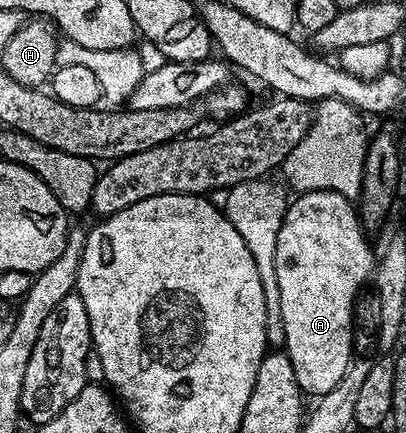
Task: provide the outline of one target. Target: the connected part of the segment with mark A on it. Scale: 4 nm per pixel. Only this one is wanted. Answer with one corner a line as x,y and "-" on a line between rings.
316,186
313,192
304,192
296,201
292,200
278,230
274,267
278,298
282,298
283,351
288,353
290,366
294,366
294,378
305,397
319,398
334,390
354,359
352,303
356,300
356,291
364,283
369,283
374,267
374,252
372,256
372,248
363,230
357,205
341,192
323,186

